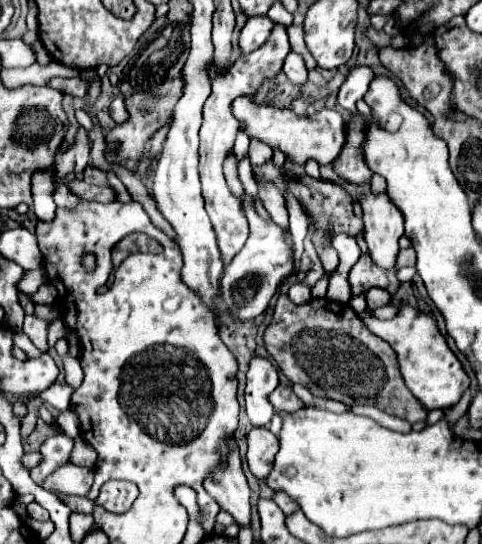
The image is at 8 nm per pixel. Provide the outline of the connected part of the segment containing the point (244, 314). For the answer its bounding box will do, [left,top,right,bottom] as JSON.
[220,193,296,321]

